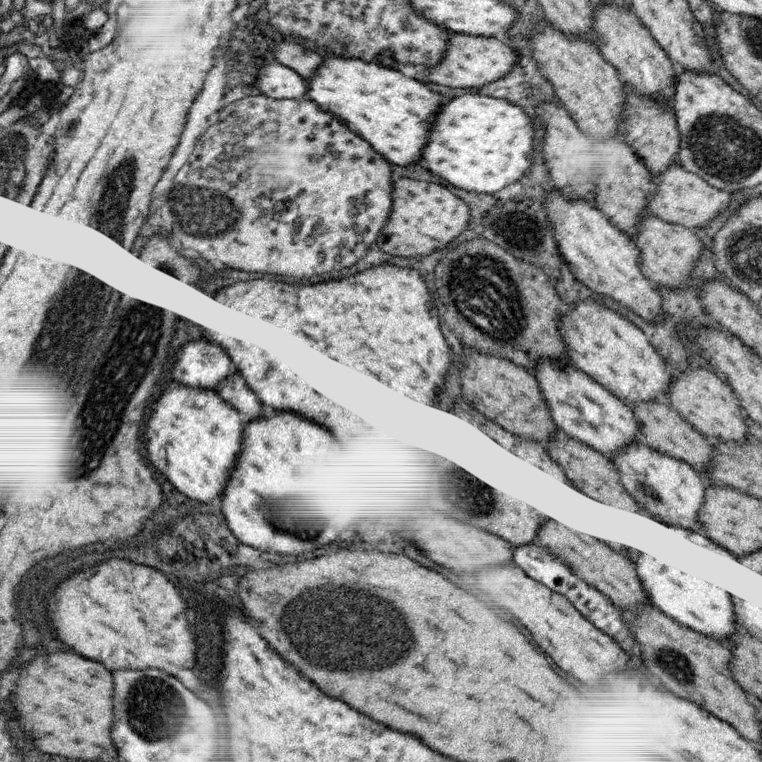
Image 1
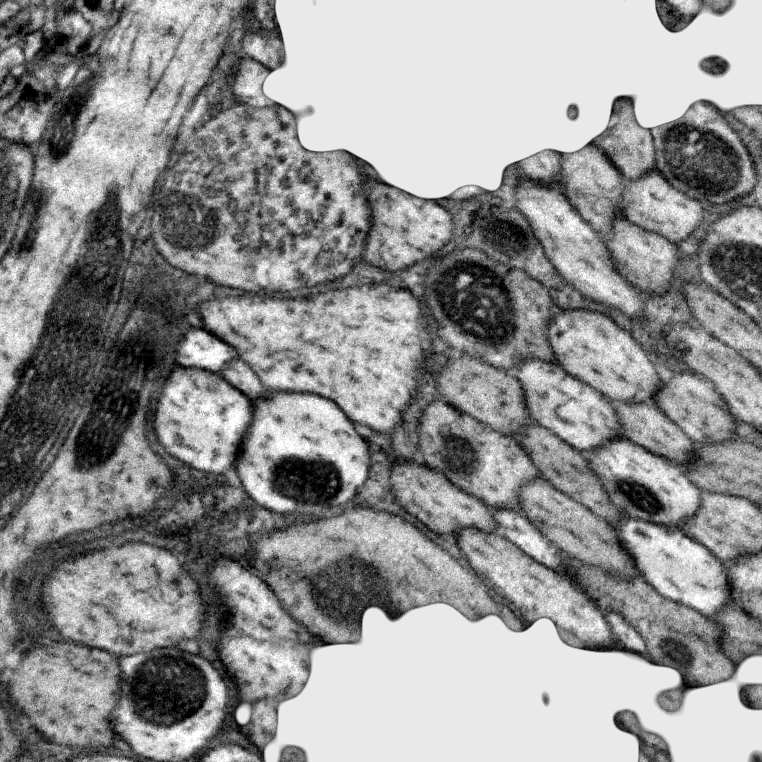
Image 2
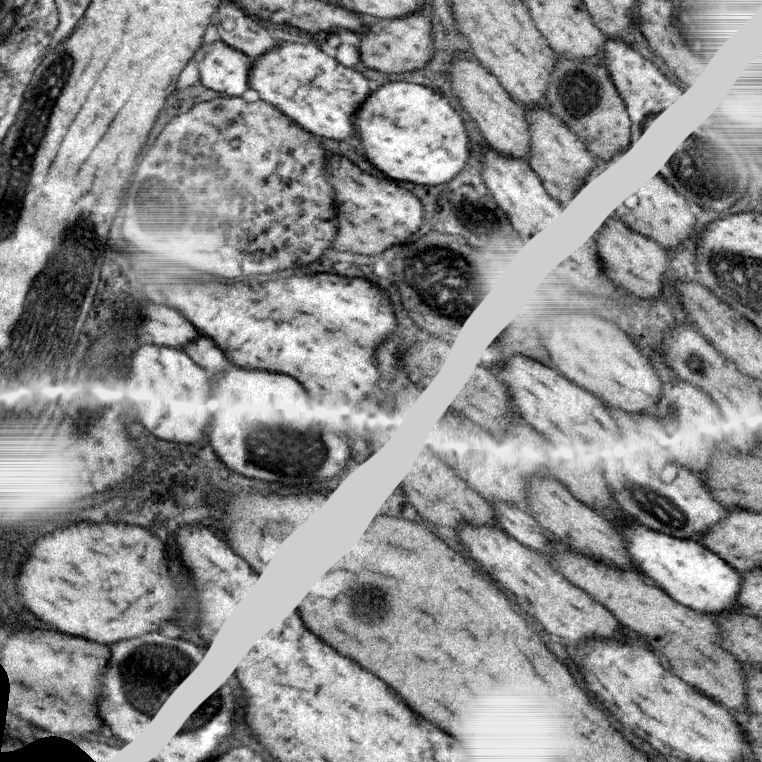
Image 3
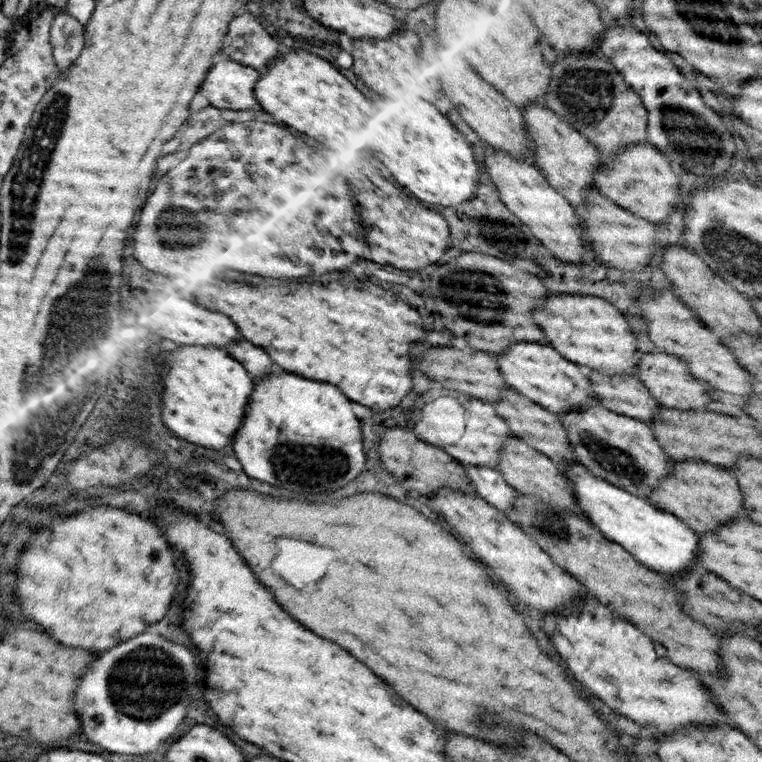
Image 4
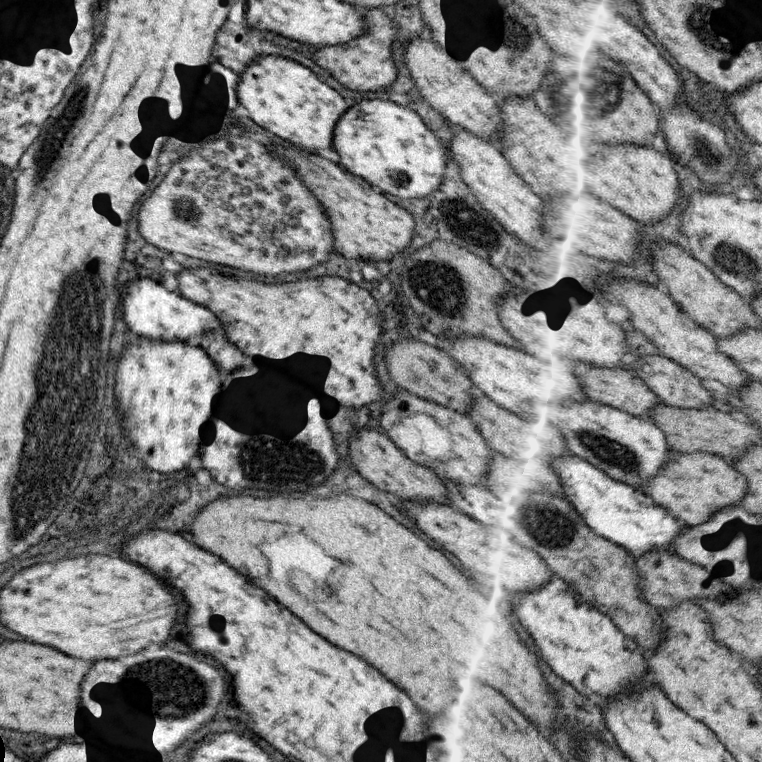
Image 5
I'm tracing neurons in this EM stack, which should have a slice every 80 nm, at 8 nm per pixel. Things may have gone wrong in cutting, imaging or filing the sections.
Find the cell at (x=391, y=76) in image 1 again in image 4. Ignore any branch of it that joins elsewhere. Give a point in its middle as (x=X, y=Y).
(x=309, y=93)

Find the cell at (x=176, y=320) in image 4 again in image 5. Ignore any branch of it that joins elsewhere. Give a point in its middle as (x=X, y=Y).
(x=151, y=310)

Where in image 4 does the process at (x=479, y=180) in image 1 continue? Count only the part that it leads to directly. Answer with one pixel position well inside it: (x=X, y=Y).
(x=416, y=145)

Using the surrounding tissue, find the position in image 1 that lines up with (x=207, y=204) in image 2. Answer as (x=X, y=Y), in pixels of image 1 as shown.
(x=215, y=191)

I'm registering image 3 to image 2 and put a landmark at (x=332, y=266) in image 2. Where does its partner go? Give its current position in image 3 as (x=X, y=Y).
(x=313, y=257)

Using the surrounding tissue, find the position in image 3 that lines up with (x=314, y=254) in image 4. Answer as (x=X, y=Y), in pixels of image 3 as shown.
(x=264, y=246)

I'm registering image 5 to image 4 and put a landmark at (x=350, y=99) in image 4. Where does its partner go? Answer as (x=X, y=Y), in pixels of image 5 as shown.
(x=336, y=105)

